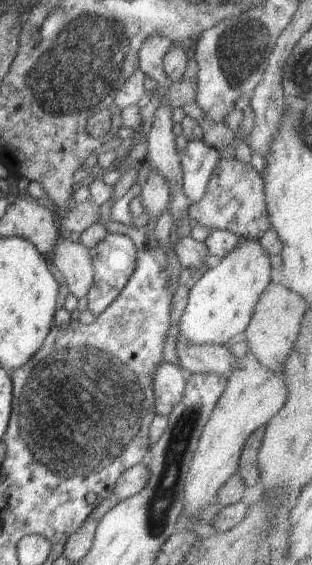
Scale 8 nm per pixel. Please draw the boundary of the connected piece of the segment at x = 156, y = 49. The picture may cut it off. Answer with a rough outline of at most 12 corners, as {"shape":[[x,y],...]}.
{"shape":[[164,34],[149,37],[138,67],[165,94],[173,81],[163,56],[174,45]]}

